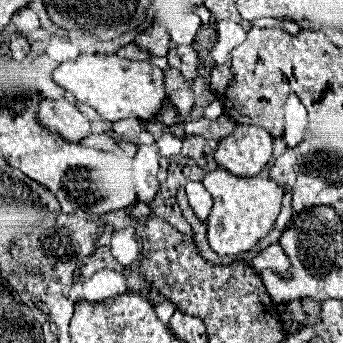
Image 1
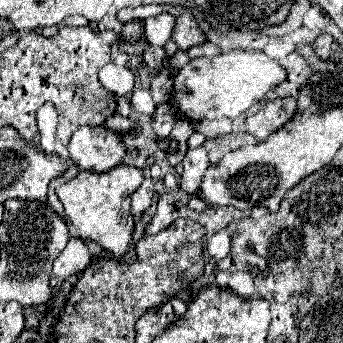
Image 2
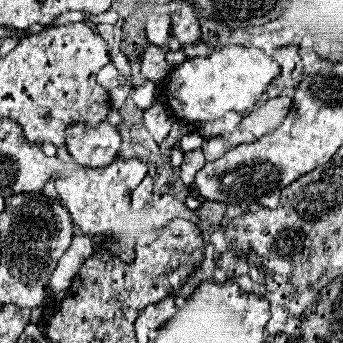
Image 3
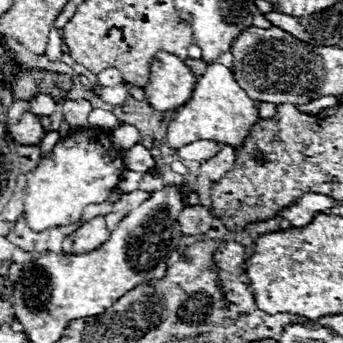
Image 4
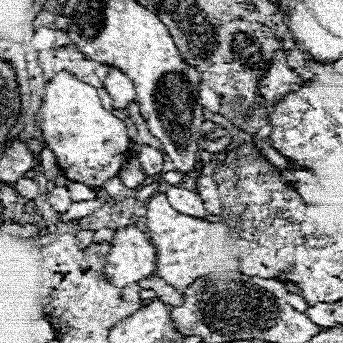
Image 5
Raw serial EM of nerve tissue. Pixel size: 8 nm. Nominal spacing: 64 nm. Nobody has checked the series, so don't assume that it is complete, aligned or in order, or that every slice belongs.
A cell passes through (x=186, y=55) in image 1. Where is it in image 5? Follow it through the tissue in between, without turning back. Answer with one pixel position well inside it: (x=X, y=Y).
(x=59, y=197)

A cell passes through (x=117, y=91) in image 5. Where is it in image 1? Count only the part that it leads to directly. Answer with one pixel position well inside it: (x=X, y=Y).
(x=62, y=117)

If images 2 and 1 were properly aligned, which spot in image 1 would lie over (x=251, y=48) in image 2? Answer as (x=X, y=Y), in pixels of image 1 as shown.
(x=91, y=48)

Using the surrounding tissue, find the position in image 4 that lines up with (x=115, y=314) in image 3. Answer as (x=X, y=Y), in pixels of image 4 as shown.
(x=324, y=170)

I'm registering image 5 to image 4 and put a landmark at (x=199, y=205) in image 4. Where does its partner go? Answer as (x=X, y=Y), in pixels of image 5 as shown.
(x=210, y=151)

